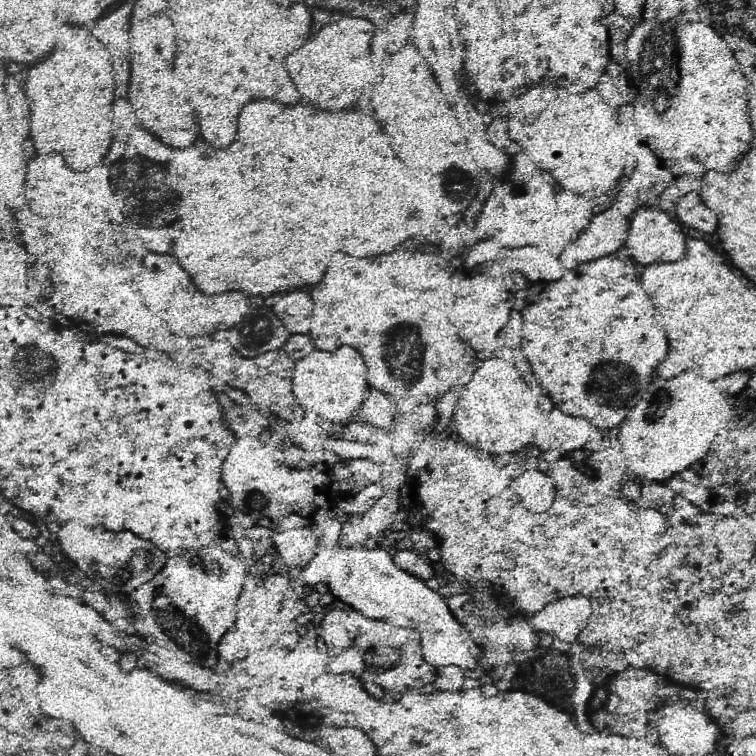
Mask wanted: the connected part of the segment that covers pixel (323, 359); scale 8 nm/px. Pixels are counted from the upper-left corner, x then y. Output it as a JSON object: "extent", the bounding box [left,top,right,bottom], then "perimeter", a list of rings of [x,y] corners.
{"extent":[292,345,368,421],"perimeter":[[[342,345],[332,353],[314,347],[308,355],[304,355],[294,363],[292,381],[294,381],[296,403],[306,411],[320,415],[324,421],[348,419],[356,411],[360,397],[368,389],[366,363],[362,361],[362,355],[348,345]]]}

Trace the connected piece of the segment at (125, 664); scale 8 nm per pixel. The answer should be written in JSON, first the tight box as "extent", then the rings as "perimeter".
{"extent":[118,651,138,673],"perimeter":[[[122,651],[122,657],[120,657],[120,661],[118,661],[118,667],[126,673],[126,671],[132,671],[134,667],[136,667],[136,663],[138,663],[138,657],[132,653],[132,651]]]}

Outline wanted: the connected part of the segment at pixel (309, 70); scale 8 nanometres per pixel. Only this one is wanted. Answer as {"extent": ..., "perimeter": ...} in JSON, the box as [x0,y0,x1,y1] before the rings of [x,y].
{"extent":[284,15,378,110],"perimeter":[[[344,15],[336,21],[324,23],[302,47],[284,59],[284,67],[298,87],[300,95],[317,109],[343,110],[348,108],[364,91],[372,79],[372,65],[368,59],[368,43],[378,27],[364,17]]]}

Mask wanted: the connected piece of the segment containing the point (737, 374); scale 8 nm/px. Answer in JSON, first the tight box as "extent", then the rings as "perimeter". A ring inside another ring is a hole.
{"extent":[714,371,750,393],"perimeter":[[[732,371],[728,375],[720,375],[714,379],[716,387],[724,393],[736,393],[736,391],[742,391],[746,389],[748,385],[748,379],[750,379],[750,371]]]}

